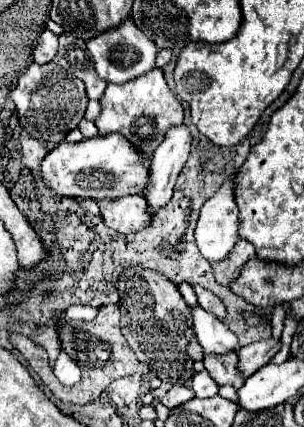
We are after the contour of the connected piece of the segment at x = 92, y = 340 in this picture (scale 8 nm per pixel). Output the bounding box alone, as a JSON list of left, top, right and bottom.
[39,304,149,404]

